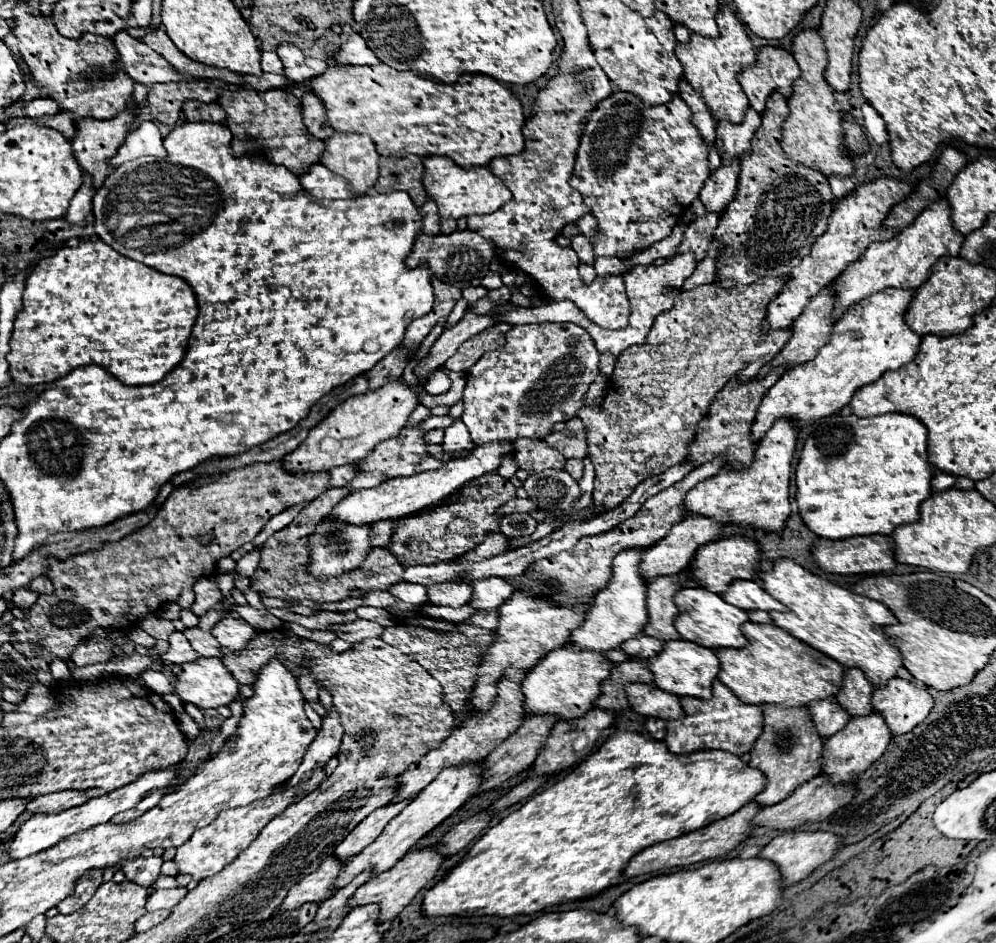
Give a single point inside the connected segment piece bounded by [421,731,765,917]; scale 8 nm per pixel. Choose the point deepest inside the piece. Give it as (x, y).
(572, 841)

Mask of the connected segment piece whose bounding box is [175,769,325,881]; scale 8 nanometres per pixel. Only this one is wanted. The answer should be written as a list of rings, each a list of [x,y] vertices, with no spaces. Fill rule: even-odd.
[[[317,769],[311,779],[303,785],[297,785],[297,787],[289,787],[289,789],[283,789],[283,791],[277,791],[261,801],[253,801],[245,807],[235,807],[235,809],[225,809],[221,811],[209,827],[203,827],[199,831],[193,833],[193,837],[189,841],[185,841],[179,849],[177,849],[177,855],[175,855],[175,863],[179,865],[179,871],[181,873],[189,873],[193,879],[201,881],[205,877],[211,877],[215,873],[219,873],[225,865],[229,865],[245,847],[249,847],[253,843],[253,839],[259,835],[259,831],[277,815],[281,815],[289,803],[303,791],[309,791],[309,789],[315,789],[321,781],[325,779],[325,771],[323,769]]]

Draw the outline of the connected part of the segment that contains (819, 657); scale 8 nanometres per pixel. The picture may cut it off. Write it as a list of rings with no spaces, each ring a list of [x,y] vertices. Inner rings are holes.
[[[745,623],[749,643],[741,649],[717,649],[721,675],[717,679],[747,705],[803,707],[811,701],[831,699],[841,689],[843,667],[823,653],[811,649],[775,625]]]

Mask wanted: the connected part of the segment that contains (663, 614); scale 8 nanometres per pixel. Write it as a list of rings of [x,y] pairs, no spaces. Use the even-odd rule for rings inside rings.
[[[689,573],[673,577],[657,577],[647,585],[647,611],[649,611],[649,627],[655,631],[643,631],[645,635],[657,637],[659,641],[681,639],[673,627],[677,617],[677,607],[673,605],[673,595],[681,589],[681,583],[689,581]]]

